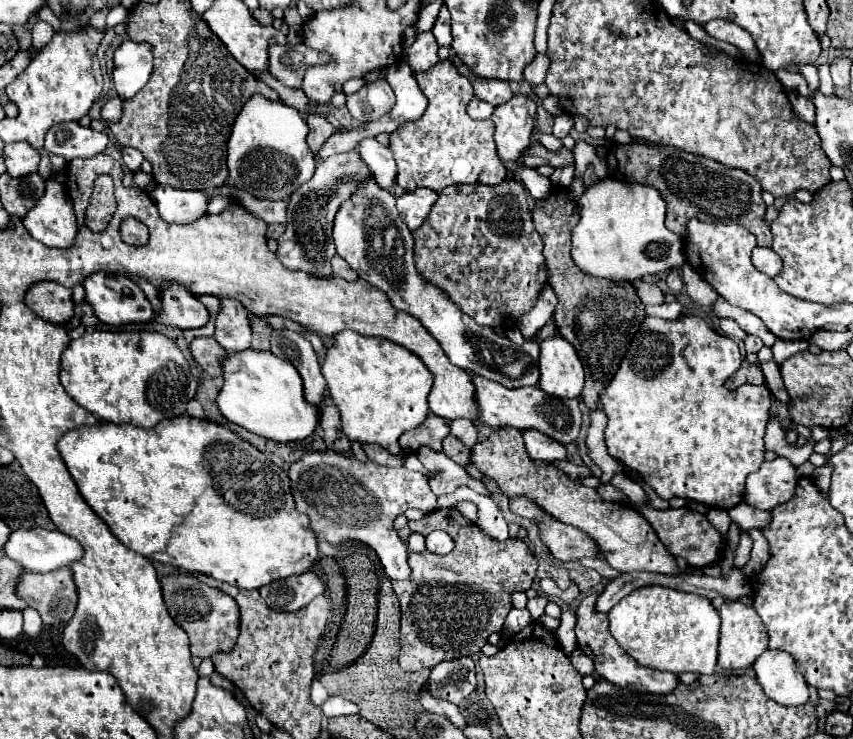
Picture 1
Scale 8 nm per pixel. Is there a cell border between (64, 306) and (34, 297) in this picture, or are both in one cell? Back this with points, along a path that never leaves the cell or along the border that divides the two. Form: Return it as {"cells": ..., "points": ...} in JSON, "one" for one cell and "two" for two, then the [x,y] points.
{"cells":"one","points":[[54,306]]}

